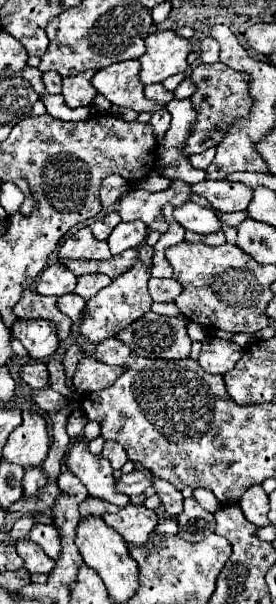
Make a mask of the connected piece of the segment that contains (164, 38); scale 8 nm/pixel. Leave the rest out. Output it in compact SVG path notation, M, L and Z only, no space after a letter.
M157 30L153 34L147 36L147 52L139 58L141 62L141 72L139 78L143 84L155 84L155 82L163 82L165 78L185 72L187 70L187 56L193 50L191 40L181 38L179 34L175 34L173 30Z

